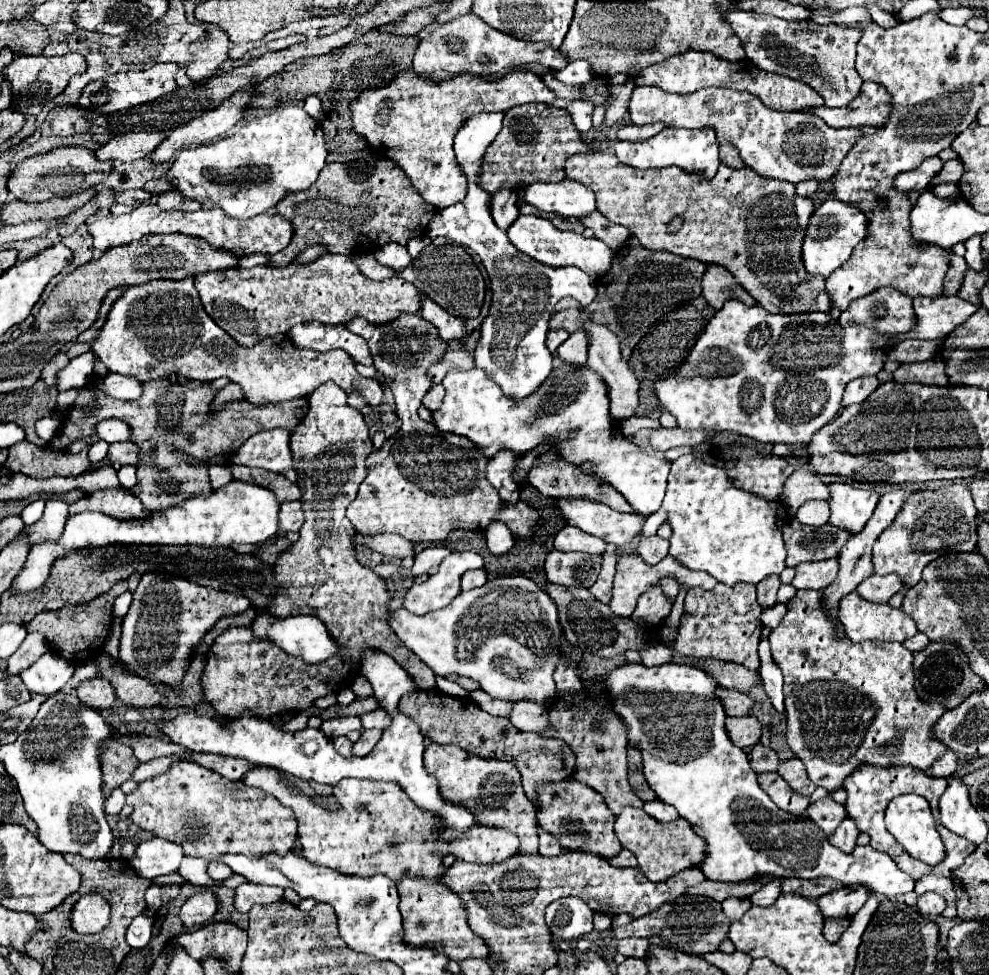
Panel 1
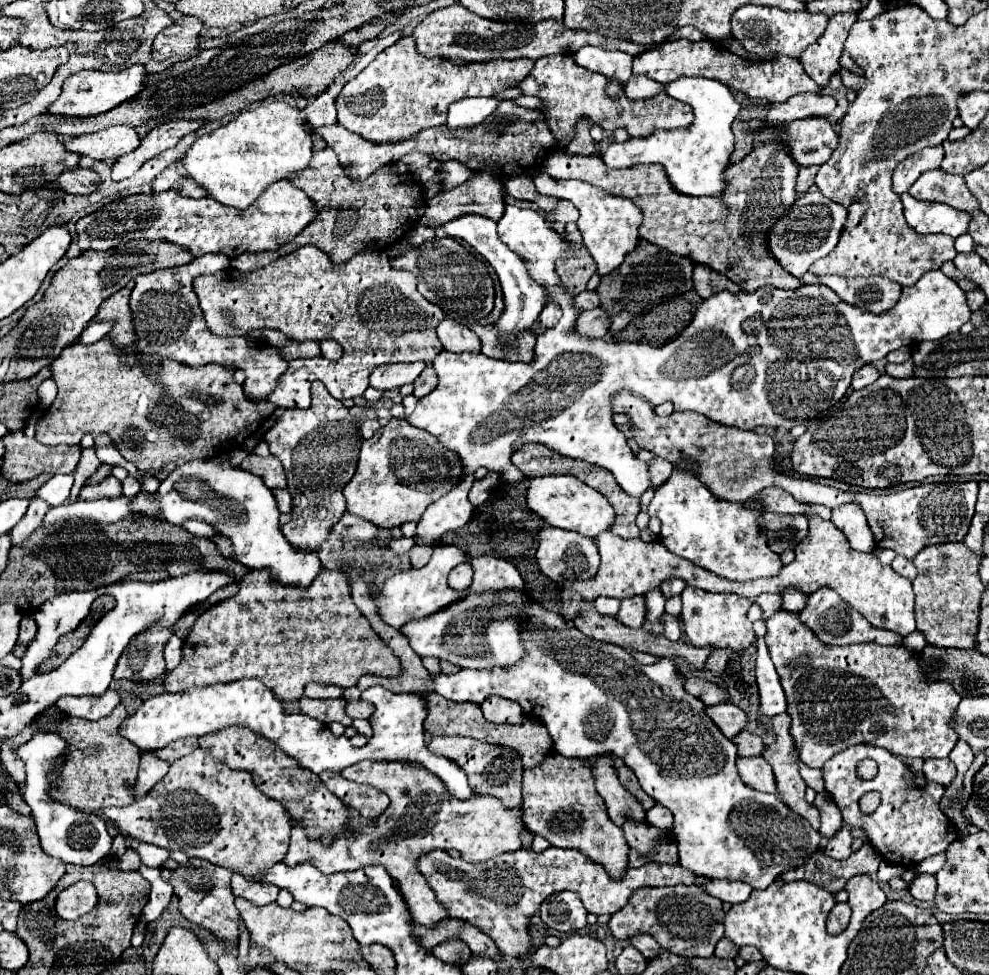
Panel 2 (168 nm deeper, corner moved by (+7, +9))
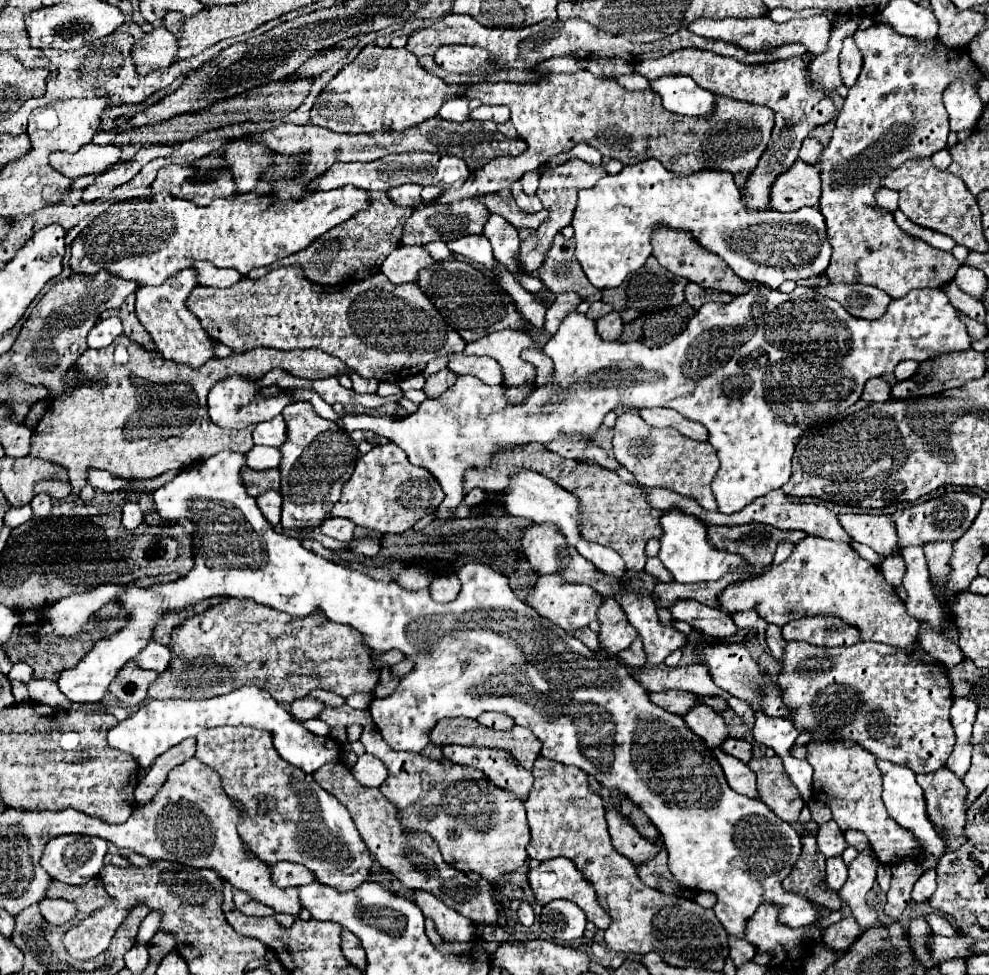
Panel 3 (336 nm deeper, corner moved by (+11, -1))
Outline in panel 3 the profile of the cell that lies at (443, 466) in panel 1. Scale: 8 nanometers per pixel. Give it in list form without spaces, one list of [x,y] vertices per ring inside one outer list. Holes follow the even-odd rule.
[[[395,443],[373,447],[367,455],[359,457],[351,479],[343,485],[339,501],[333,505],[333,517],[345,517],[359,527],[367,527],[379,533],[403,533],[411,529],[419,519],[435,511],[445,493],[437,479],[407,461],[405,451]]]

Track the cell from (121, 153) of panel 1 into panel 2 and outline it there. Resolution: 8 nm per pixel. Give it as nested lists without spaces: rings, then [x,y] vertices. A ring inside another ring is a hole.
[[[115,125],[91,135],[79,135],[79,137],[67,137],[65,147],[69,151],[75,151],[79,155],[87,155],[91,159],[101,161],[113,161],[133,149],[137,149],[141,143],[141,137],[135,127],[129,125]]]

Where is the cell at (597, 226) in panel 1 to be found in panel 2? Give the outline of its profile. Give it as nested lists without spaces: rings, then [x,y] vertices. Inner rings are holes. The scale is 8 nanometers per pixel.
[[[559,201],[557,209],[553,215],[547,215],[547,221],[563,221],[563,223],[569,223],[569,221],[577,221],[579,213],[577,213],[577,207],[573,207],[571,201]]]

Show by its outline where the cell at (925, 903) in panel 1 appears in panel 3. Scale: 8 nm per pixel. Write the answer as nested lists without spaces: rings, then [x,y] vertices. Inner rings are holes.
[[[929,869],[929,871],[925,871],[925,873],[919,877],[919,881],[915,883],[911,897],[913,897],[913,901],[923,903],[923,901],[927,901],[927,899],[933,895],[935,889],[937,889],[937,883],[935,883],[935,871]]]

